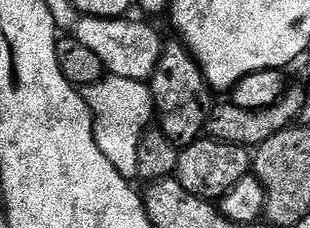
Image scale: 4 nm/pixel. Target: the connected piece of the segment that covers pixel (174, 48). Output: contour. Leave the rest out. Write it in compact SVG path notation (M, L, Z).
M180 42L166 43L161 49L161 57L155 66L153 76L147 81L153 95L153 110L156 127L178 149L186 148L202 139L205 122L215 103L214 89L210 88L197 59Z

